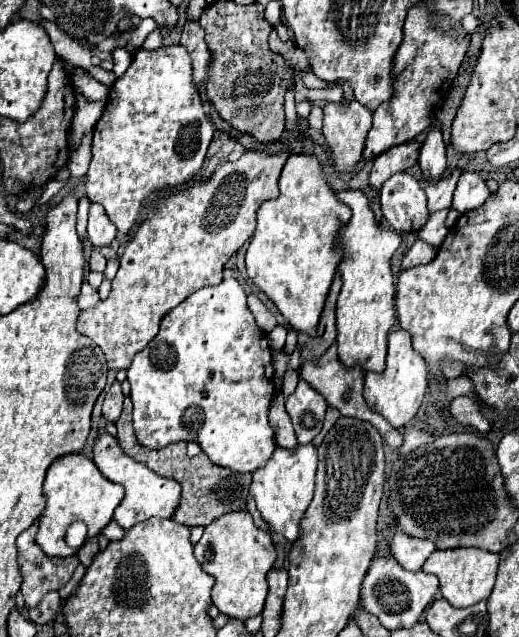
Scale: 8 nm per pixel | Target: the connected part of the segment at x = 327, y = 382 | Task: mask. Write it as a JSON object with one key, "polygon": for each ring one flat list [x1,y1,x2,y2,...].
{"polygon":[[333,344,323,356,315,358,313,360,305,360,305,364,301,366,301,378,311,386,315,388,317,392,321,392,327,400,329,406,337,408,343,416,351,416,351,418,359,418,359,420,365,420,365,422,371,422,379,432,381,436,389,442,389,446,393,448,399,448,403,444,403,438,399,434,399,430,391,428,391,424,377,412,373,412,367,404,365,404,365,398,363,398,363,372,361,368,345,368,339,358,337,358,337,346]]}

